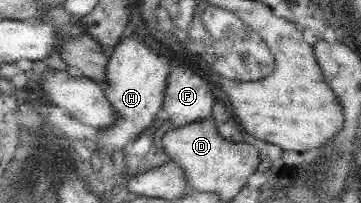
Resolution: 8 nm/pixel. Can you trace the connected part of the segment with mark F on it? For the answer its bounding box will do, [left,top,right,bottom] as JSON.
[160,69,215,131]

